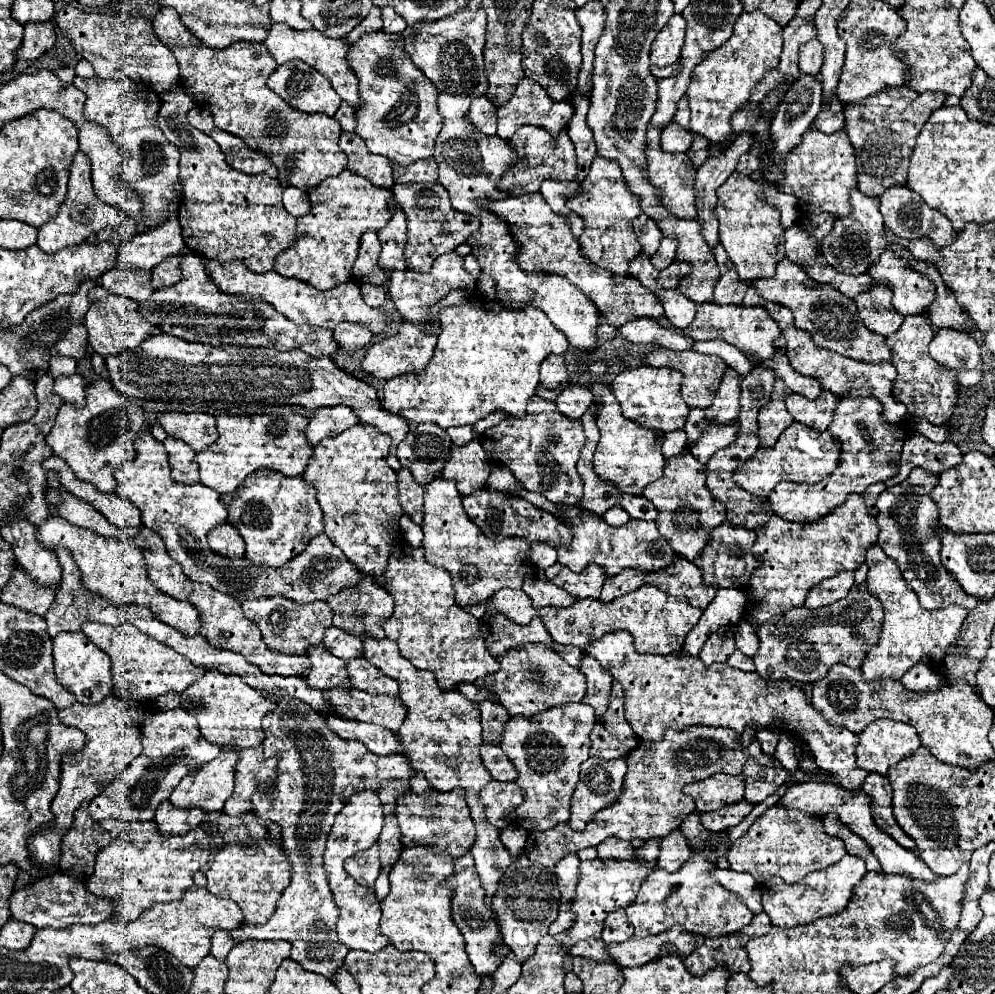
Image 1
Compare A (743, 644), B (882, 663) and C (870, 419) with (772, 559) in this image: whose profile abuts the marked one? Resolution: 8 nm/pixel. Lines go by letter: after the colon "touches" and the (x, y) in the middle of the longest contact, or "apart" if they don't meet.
A: touches (749, 623)
B: touches (866, 551)
C: touches (821, 518)

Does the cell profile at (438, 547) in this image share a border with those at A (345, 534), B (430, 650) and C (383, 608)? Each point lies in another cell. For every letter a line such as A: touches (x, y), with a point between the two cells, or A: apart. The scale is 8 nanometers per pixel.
A: apart
B: touches (447, 573)
C: apart

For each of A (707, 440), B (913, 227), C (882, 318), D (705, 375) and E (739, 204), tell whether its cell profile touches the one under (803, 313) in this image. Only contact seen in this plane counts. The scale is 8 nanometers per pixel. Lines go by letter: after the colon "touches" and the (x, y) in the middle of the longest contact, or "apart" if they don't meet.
A: apart
B: apart
C: touches (864, 323)
D: apart
E: touches (772, 275)

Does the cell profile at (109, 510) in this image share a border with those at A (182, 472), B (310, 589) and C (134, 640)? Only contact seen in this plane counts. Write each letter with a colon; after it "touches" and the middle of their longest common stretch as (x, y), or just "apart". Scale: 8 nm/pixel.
A: apart
B: touches (131, 503)
C: apart

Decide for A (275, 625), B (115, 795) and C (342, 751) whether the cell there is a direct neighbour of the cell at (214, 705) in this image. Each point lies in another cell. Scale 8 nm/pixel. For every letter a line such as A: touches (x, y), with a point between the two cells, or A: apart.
A: apart
B: touches (198, 726)
C: touches (265, 716)

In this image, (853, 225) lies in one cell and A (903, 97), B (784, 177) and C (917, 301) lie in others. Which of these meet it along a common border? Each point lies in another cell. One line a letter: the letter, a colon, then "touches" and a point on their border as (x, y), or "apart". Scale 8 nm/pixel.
A: touches (866, 193)
B: touches (849, 204)
C: touches (875, 261)

